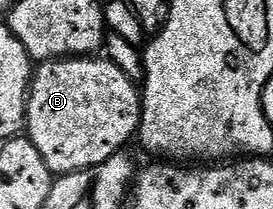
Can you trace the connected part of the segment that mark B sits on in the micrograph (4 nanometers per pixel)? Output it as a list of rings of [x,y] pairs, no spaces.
[[[104,55],[86,57],[61,57],[35,66],[32,88],[28,91],[28,115],[26,136],[38,147],[38,155],[46,159],[46,167],[54,175],[81,173],[83,169],[93,169],[115,153],[125,148],[128,140],[137,136],[140,128],[142,93],[137,82],[122,71]]]

